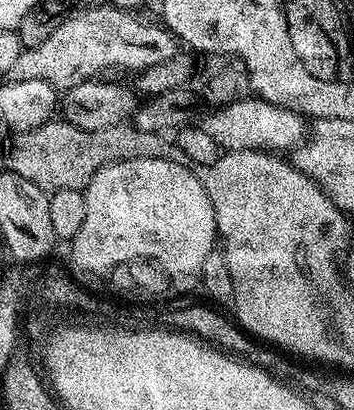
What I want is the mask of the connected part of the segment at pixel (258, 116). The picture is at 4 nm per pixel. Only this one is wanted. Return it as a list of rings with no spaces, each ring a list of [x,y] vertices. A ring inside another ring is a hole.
[[[245,97],[228,104],[227,107],[217,108],[211,112],[200,125],[212,141],[223,152],[228,151],[268,151],[271,153],[293,152],[307,138],[308,123],[295,111],[284,109],[280,105],[272,105],[257,97]]]

